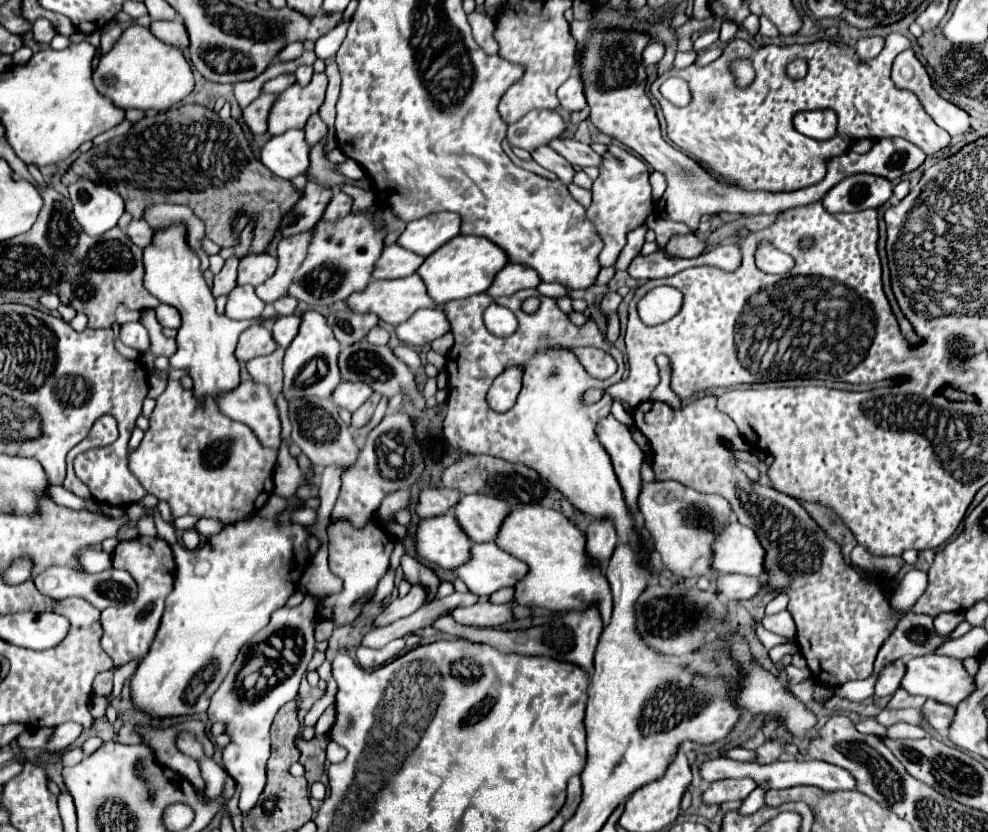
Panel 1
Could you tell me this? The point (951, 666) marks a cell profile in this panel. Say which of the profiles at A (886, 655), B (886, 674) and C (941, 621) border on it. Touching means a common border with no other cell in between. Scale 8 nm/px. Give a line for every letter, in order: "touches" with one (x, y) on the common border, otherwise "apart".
A: touches (919, 655)
B: touches (904, 673)
C: apart

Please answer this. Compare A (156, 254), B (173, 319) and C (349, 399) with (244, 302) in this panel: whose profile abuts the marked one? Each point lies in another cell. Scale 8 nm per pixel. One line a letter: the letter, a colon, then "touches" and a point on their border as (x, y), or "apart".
A: touches (245, 319)
B: apart
C: apart

